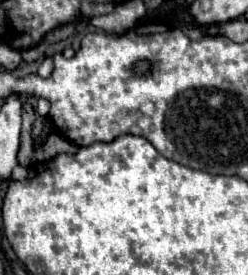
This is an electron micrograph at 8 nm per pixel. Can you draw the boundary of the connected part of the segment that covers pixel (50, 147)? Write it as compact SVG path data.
M52 133L44 145L36 147L34 161L46 161L46 159L52 159L54 155L58 155L58 153L76 153L76 151L78 151L78 147L74 143L66 141L58 133Z

